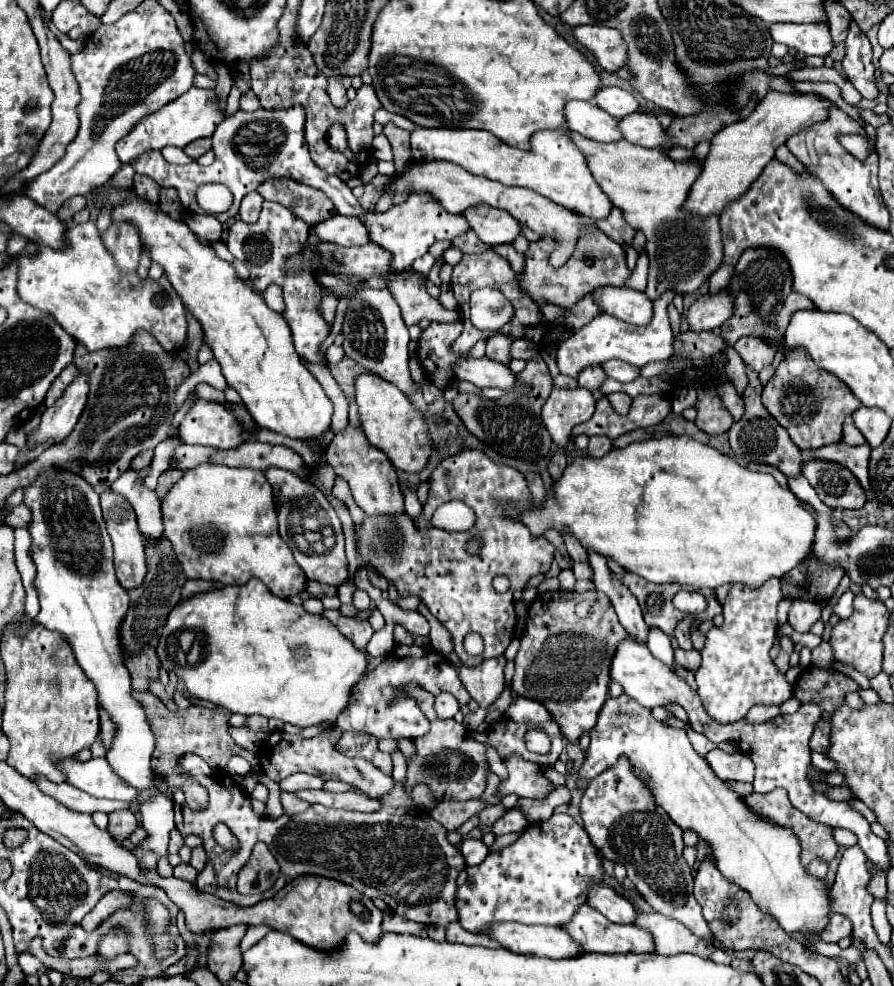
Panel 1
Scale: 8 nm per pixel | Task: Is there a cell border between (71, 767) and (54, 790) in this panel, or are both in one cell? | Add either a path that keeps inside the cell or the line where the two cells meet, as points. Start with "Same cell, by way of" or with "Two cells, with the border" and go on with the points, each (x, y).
Two cells, with the border (65, 781), (78, 788), (78, 790), (83, 790), (86, 794), (94, 796), (94, 798), (130, 803)

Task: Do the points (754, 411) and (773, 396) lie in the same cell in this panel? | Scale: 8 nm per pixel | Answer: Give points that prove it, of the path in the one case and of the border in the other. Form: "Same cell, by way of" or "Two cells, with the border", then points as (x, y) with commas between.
Two cells, with the border (763, 387), (761, 393), (762, 404), (776, 418), (778, 424), (786, 429), (792, 442), (804, 452)

